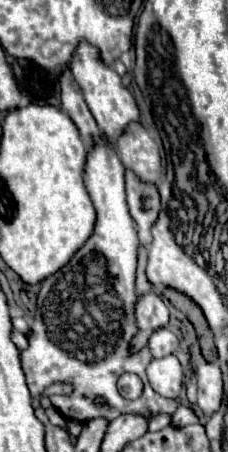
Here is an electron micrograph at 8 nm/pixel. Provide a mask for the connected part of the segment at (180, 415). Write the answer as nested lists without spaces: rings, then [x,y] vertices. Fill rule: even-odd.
[[[180,406],[172,416],[174,426],[188,426],[188,424],[194,424],[194,422],[198,422],[198,416],[196,416],[192,406]]]

